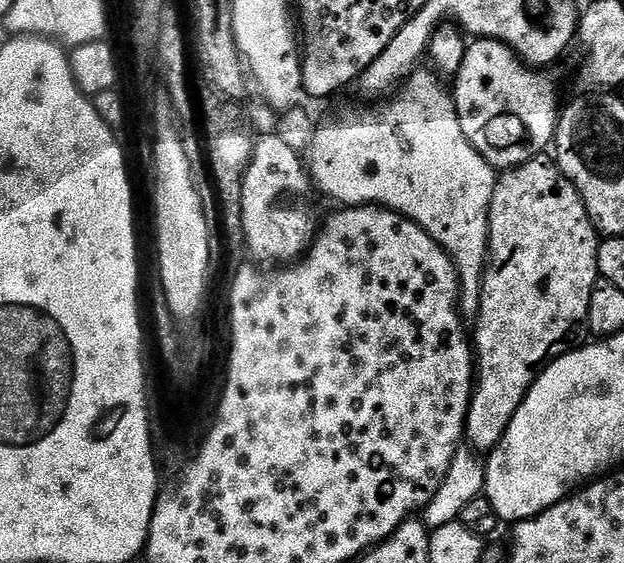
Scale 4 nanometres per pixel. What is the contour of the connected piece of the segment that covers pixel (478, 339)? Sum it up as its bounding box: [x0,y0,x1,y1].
[465,158,601,454]

